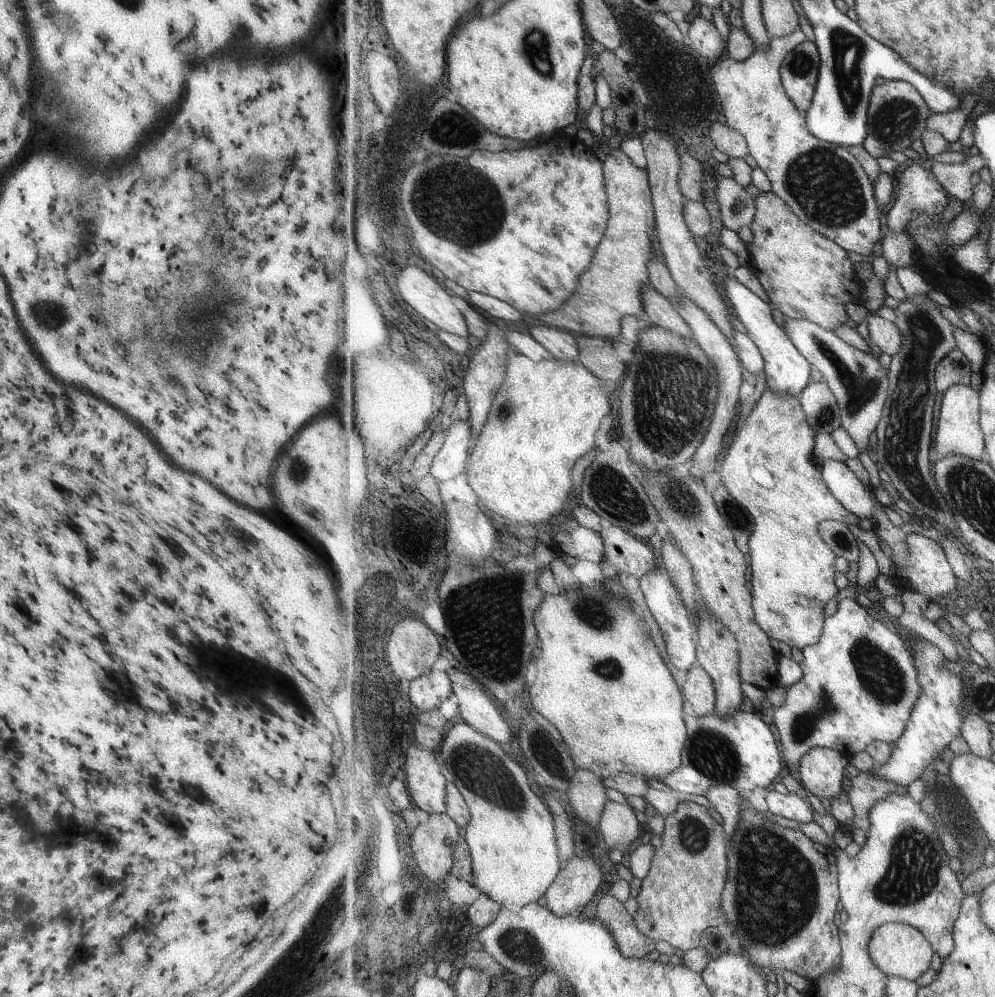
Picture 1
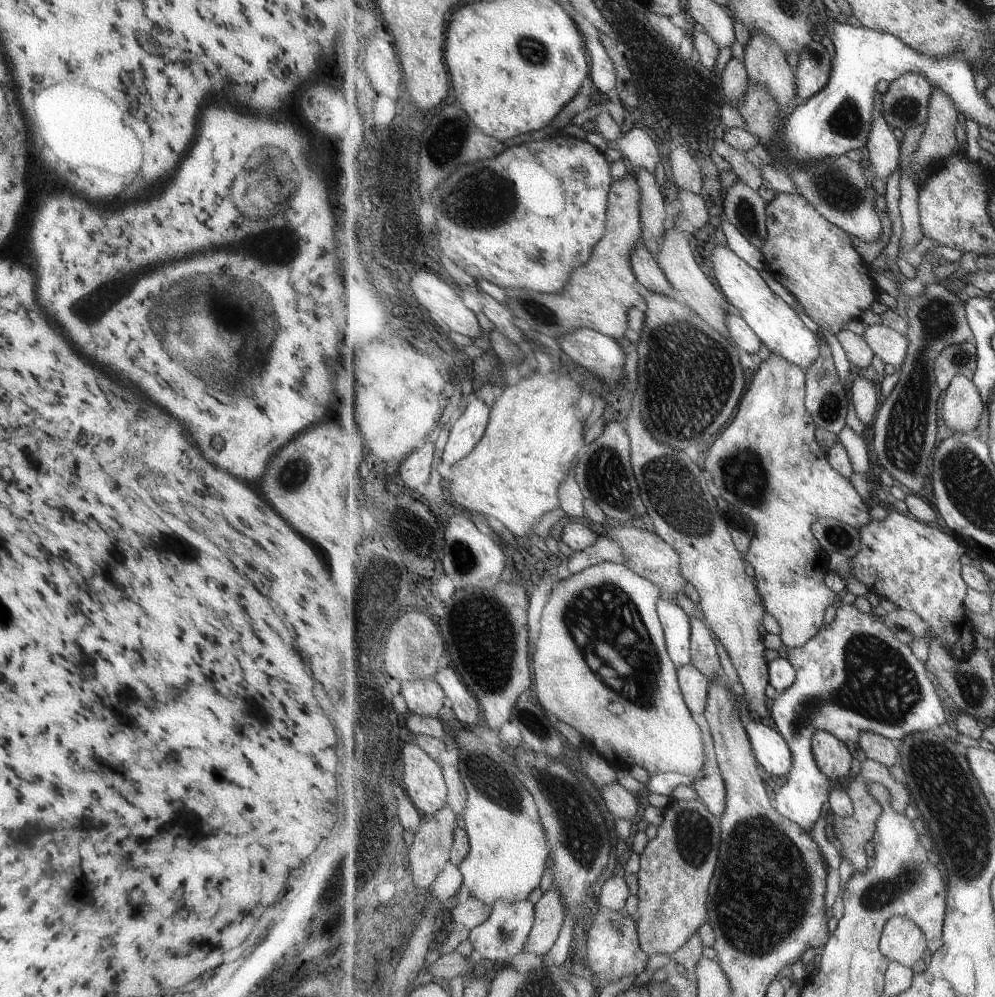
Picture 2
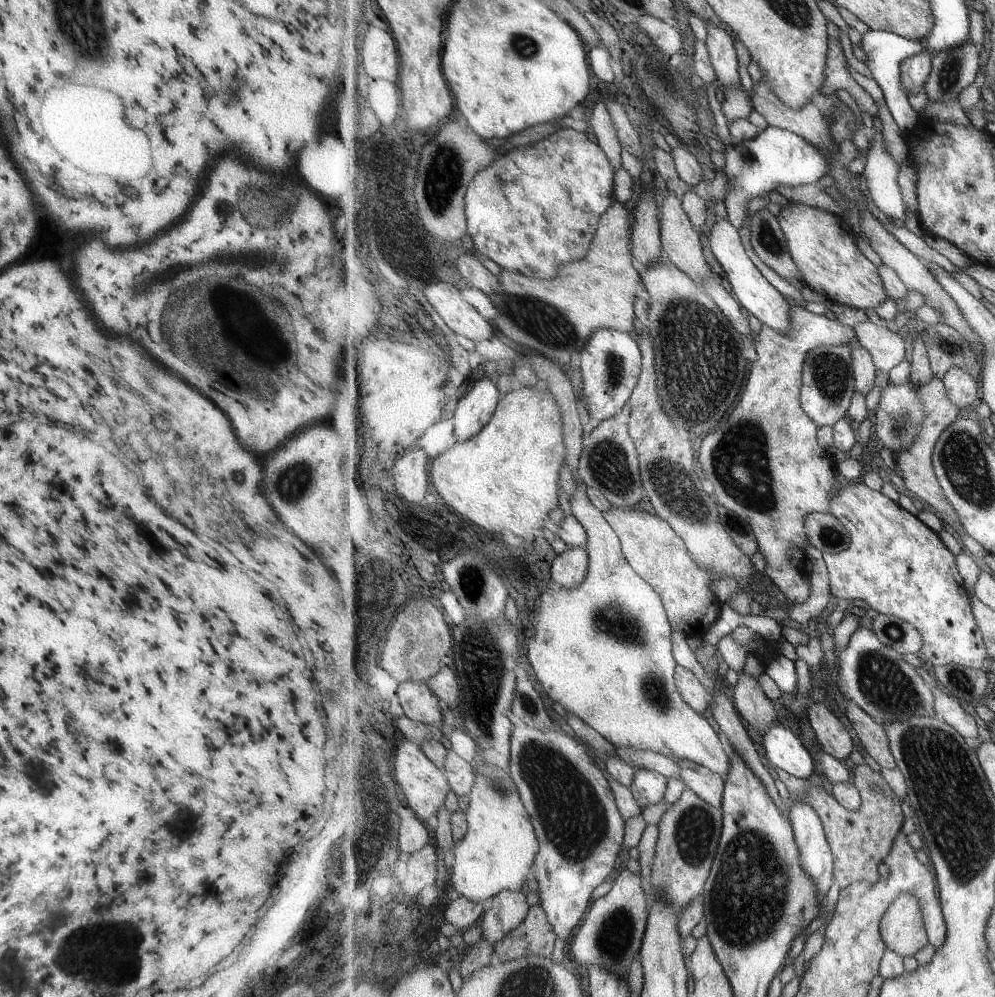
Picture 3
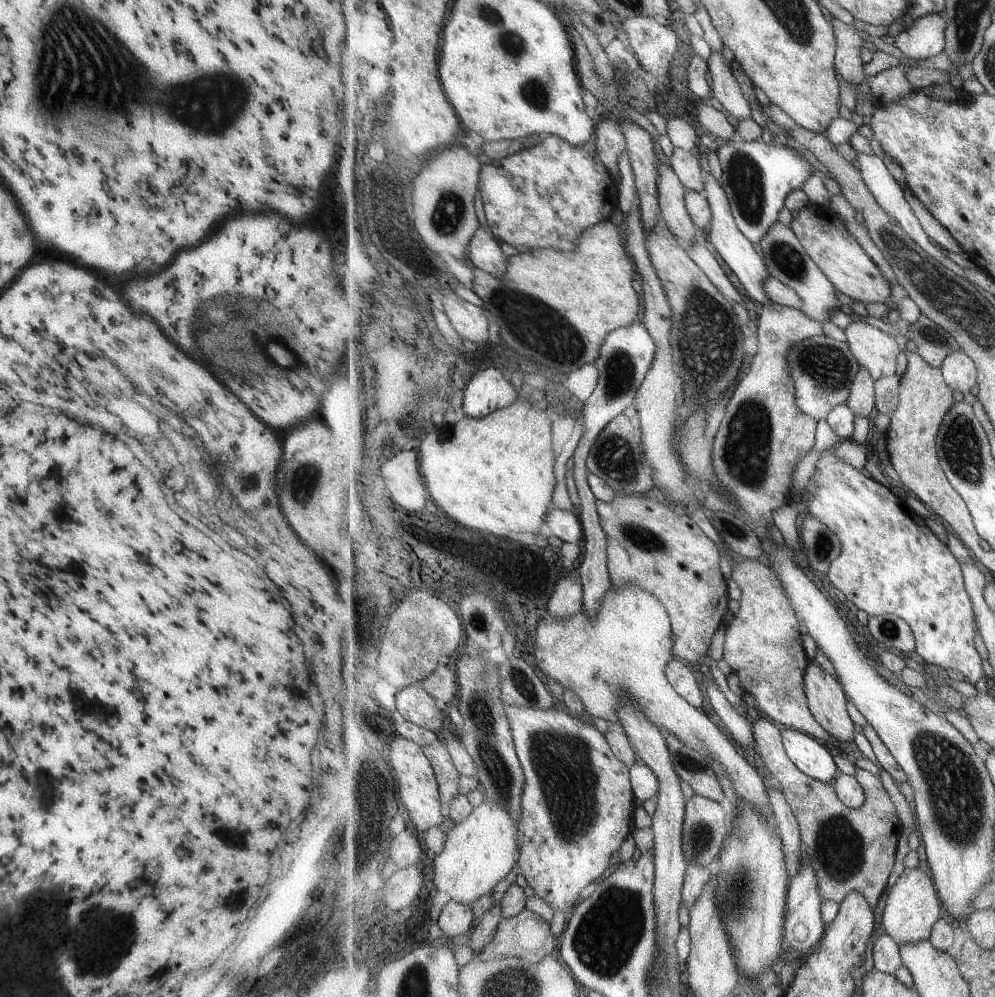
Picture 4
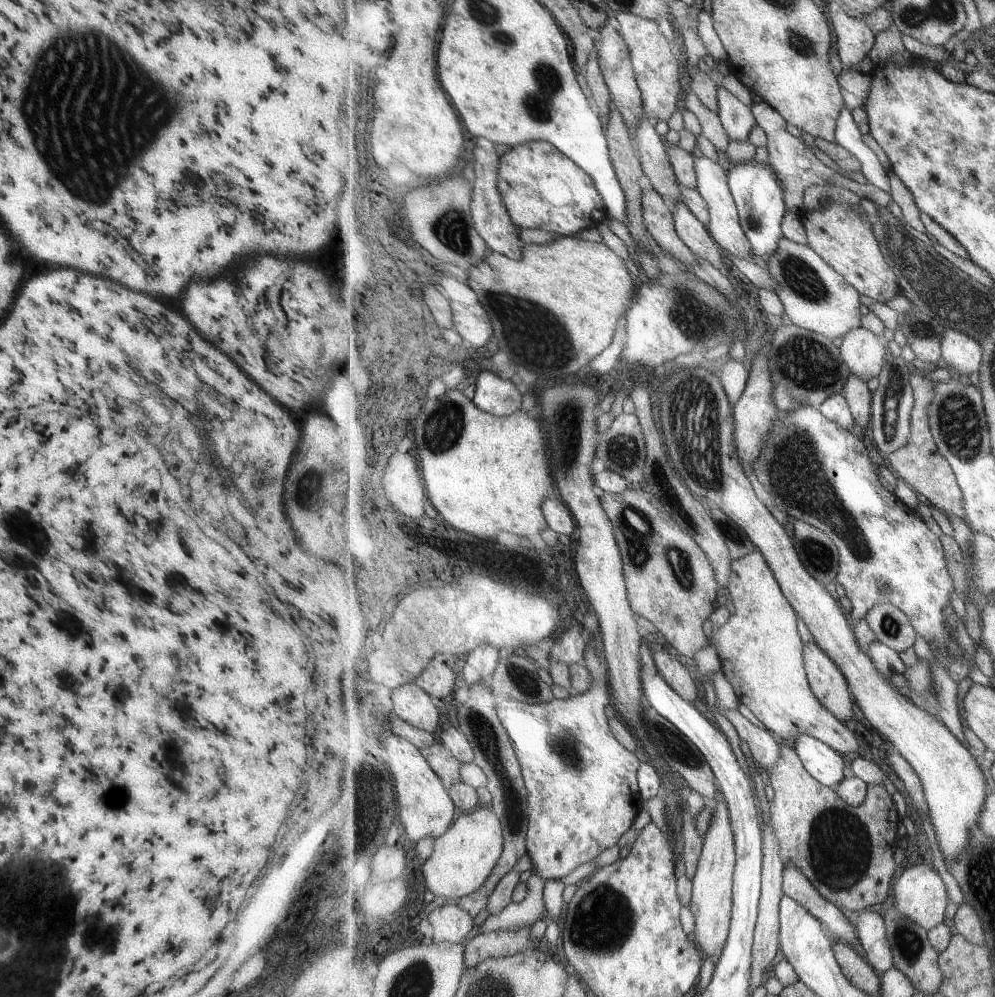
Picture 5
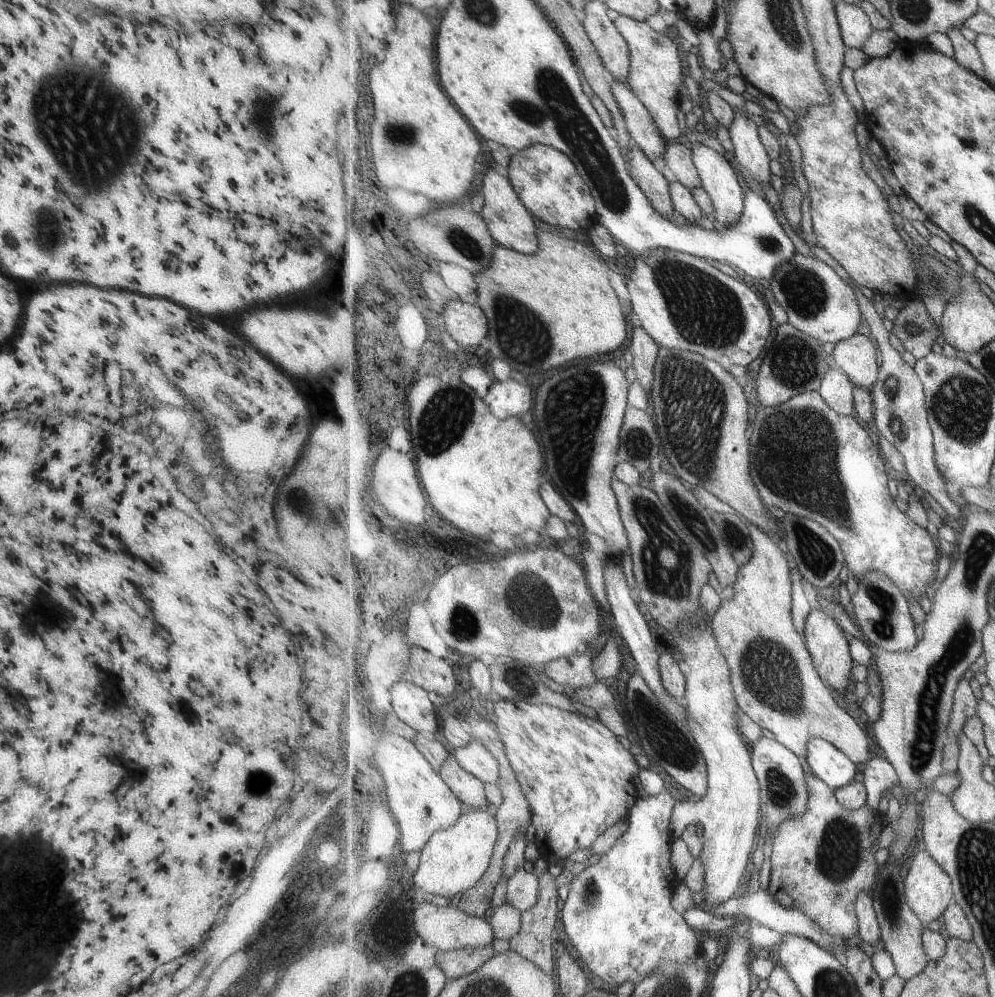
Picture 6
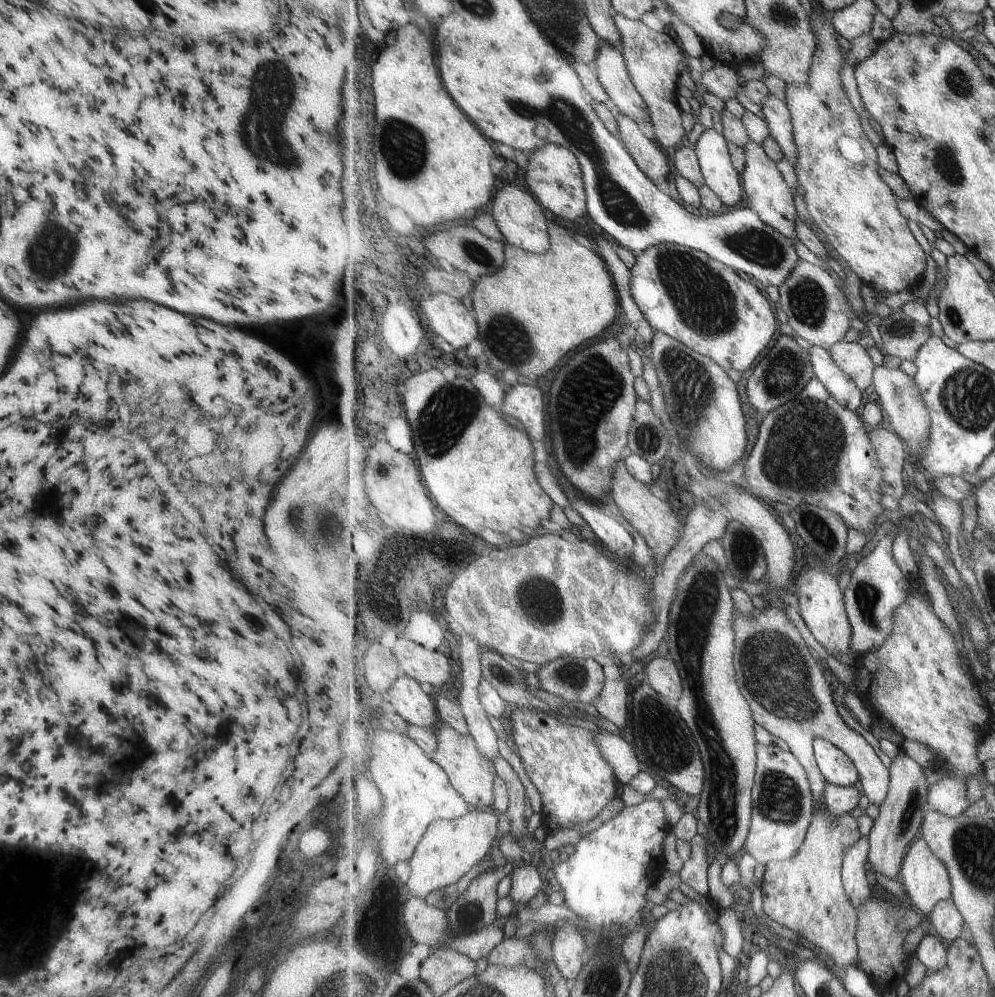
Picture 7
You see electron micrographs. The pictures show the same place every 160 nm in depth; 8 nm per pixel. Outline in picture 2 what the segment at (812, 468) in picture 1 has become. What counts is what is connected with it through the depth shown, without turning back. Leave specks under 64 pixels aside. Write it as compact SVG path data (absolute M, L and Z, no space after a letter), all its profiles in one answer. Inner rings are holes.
M770 353L769 358L761 362L757 374L750 378L749 385L741 399L741 406L738 406L738 411L737 414L734 415L733 422L730 422L722 434L708 444L709 448L705 458L705 469L713 476L712 480L715 486L719 488L720 496L728 500L731 504L737 505L745 515L753 519L756 526L756 538L751 543L746 558L754 568L754 581L756 582L759 594L764 600L765 610L771 614L779 624L781 628L779 636L783 646L787 646L787 648L805 646L813 637L816 637L817 633L824 628L823 624L827 622L823 619L825 618L825 610L835 602L836 592L826 582L829 571L827 568L826 550L816 535L813 534L813 523L819 521L821 517L827 517L828 519L837 519L846 522L856 529L862 529L870 523L871 518L867 504L861 500L861 496L859 496L859 492L855 490L855 486L851 484L851 480L839 474L839 472L831 466L828 459L829 452L825 452L823 446L821 446L821 444L817 442L817 438L815 438L815 436L817 436L817 434L815 434L817 424L813 415L806 407L806 387L806 372L800 366L786 361L784 358L779 357L778 354Z

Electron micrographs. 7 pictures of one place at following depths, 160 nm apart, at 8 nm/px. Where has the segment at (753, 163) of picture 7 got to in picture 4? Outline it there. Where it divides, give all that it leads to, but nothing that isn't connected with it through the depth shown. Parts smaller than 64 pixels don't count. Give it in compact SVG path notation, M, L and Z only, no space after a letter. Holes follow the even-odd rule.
M712 50L709 61L712 75L712 92L733 120L742 121L751 116L748 98L735 76L732 63L725 60L721 51Z

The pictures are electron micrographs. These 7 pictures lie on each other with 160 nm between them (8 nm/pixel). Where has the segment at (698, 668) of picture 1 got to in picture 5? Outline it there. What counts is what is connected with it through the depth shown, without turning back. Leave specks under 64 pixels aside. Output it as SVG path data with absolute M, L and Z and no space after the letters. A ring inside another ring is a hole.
M654 652L653 658L661 675L671 688L684 700L693 703L697 698L697 684L691 672L675 656L667 652Z

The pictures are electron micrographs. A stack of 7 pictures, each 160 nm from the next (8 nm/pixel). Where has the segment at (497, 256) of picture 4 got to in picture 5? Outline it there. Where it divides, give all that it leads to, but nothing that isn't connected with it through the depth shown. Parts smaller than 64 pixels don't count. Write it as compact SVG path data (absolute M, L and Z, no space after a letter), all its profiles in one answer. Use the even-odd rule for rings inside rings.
M479 141L473 149L473 156L475 161L476 178L473 184L473 215L475 225L479 234L481 234L485 241L489 244L490 252L499 252L505 254L512 260L523 258L523 240L519 238L521 228L513 222L509 210L505 208L503 196L499 192L499 170L500 158L495 152L482 141Z

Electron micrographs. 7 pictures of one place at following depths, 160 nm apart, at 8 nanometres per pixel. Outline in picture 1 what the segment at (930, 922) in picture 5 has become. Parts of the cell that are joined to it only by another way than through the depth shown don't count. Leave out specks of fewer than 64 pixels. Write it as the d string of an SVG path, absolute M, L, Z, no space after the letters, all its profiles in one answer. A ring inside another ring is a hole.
M890 922L878 927L871 937L869 950L876 965L889 977L901 977L908 981L917 980L929 970L936 952L929 939L917 927L906 922Z

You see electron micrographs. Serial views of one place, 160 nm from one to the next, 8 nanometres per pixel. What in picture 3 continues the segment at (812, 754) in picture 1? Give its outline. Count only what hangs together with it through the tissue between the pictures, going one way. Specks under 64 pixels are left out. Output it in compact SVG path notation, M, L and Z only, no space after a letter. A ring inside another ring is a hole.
M814 703L808 708L815 737L822 749L837 760L848 764L848 757L855 750L855 742L845 724L833 714L827 703Z

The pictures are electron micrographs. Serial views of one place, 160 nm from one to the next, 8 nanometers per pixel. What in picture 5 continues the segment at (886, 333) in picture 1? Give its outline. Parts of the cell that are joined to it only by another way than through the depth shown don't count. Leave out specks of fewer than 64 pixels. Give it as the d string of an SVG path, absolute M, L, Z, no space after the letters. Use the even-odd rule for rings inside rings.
M859 326L843 337L841 358L852 373L869 383L879 377L887 356L887 340Z

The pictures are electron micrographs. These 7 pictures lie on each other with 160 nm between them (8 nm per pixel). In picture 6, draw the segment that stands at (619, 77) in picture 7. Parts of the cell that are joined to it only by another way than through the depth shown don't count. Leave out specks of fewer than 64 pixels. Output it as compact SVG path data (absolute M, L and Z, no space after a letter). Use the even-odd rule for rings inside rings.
M613 77L612 87L622 108L627 128L631 133L632 139L636 142L641 151L654 163L665 162L664 154L668 150L669 143L664 134L660 131L655 119L651 116L649 109L641 102L641 99L632 91L625 81L618 81Z

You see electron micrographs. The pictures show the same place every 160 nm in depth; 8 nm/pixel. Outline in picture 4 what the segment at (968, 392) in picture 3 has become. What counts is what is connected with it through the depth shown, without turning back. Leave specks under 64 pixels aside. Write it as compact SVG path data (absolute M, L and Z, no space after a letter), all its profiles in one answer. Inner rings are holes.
M962 349L952 352L944 360L941 369L947 384L962 394L971 392L971 388L978 384L976 362Z

